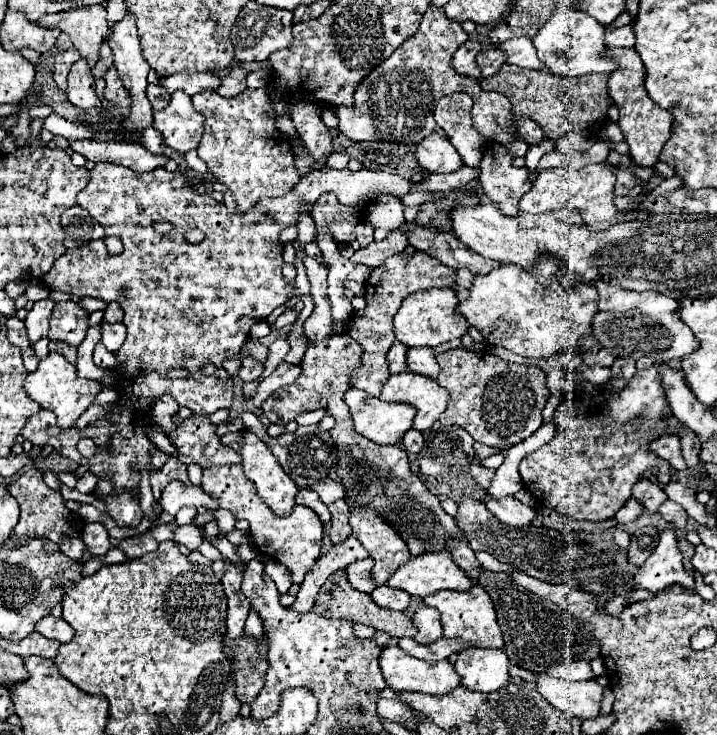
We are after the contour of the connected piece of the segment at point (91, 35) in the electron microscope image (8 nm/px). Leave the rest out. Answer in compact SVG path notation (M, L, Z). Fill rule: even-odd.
M104 4L84 6L78 10L64 10L58 14L50 14L40 18L38 22L46 28L60 28L66 32L74 44L74 48L94 64L100 56L100 46L108 36L108 20L106 20Z

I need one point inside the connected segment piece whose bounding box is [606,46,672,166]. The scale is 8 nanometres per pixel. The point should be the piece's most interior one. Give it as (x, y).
(646, 126)

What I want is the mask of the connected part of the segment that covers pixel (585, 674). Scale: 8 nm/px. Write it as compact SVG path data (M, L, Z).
M578 660L578 662L568 662L568 664L560 664L548 670L550 676L562 678L562 680L592 680L592 668L590 668L590 660Z

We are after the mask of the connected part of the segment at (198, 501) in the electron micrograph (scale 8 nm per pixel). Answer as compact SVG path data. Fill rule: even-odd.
M178 480L170 482L162 490L162 496L160 496L158 504L160 504L162 512L166 512L170 516L174 516L184 506L194 506L194 508L206 506L210 510L218 508L218 502L212 496L208 496L202 488L198 488L194 484L182 484Z

